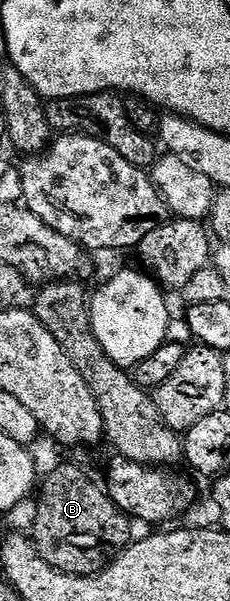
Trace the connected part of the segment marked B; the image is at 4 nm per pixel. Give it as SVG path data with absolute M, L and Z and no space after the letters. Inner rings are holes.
M59 465L44 481L42 478L38 493L33 544L39 557L57 571L72 573L74 577L93 577L132 544L132 518L111 502L100 482L98 485L87 478L85 470L75 465Z

